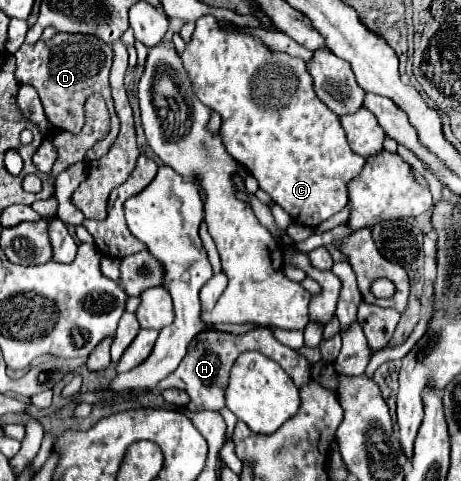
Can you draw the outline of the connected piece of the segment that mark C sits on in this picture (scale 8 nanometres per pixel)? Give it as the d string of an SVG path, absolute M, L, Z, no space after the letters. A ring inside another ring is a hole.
M202 16L196 20L192 40L182 52L182 62L190 72L190 80L194 80L194 88L202 104L222 116L222 140L226 150L258 180L260 190L268 192L272 200L292 216L294 222L316 228L320 222L328 220L346 206L348 182L362 172L366 160L350 150L338 116L334 116L334 112L318 100L312 86L312 76L308 74L302 58L272 52L260 38L224 28L214 16ZM262 92L266 98L266 108L258 106L254 100Z

